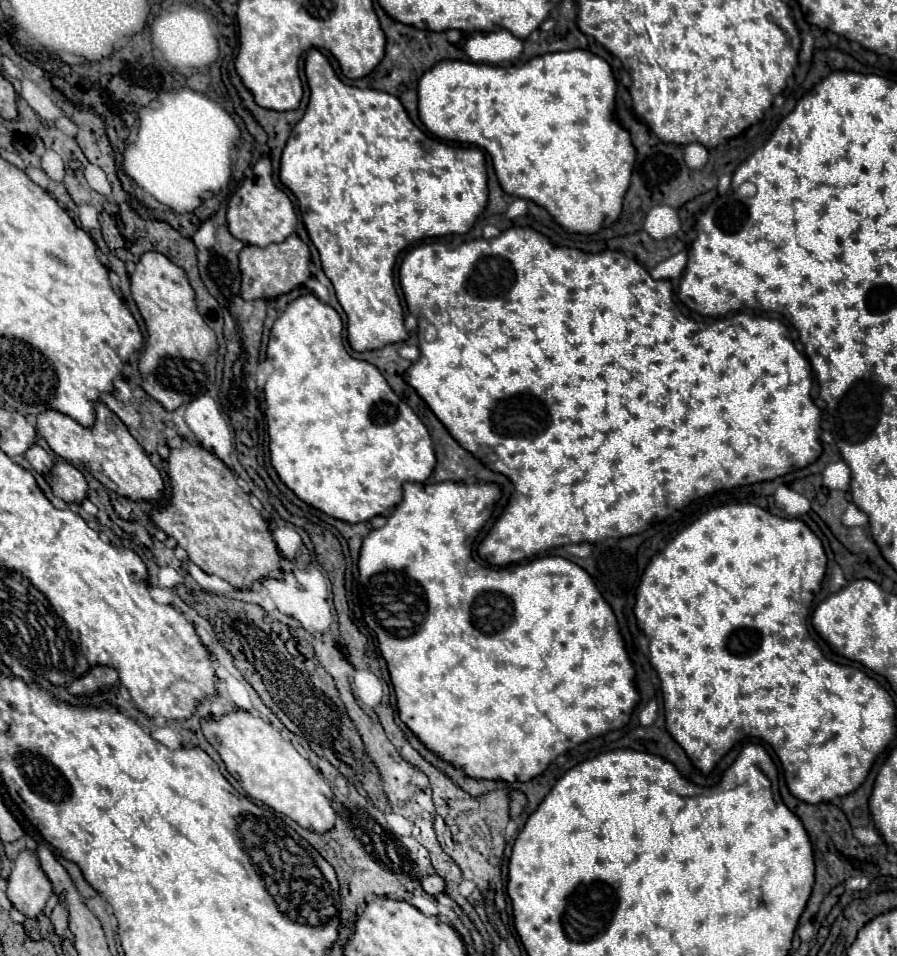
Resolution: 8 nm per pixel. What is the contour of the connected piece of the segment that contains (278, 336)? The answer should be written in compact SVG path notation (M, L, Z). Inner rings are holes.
M313 293L301 295L297 299L293 299L287 309L279 315L279 319L273 323L271 329L271 337L269 337L269 345L267 345L267 359L273 363L273 373L267 377L265 383L265 399L267 399L267 421L269 421L269 449L271 449L271 463L275 467L275 471L279 473L281 481L305 503L313 505L315 509L335 517L335 519L343 519L347 523L361 523L361 521L369 521L375 515L381 515L383 511L387 511L389 507L395 507L401 497L403 497L403 483L405 481L419 481L423 483L433 467L435 467L435 451L433 451L433 441L429 437L427 427L423 425L423 421L413 413L413 409L399 399L393 389L389 387L389 383L385 381L385 377L379 373L379 369L367 361L361 359L353 359L343 345L343 323L339 313L331 307L321 303Z

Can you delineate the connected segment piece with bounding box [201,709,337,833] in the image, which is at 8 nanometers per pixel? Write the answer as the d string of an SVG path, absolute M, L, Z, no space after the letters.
M239 709L223 715L219 721L203 721L201 729L205 739L219 751L227 771L241 783L251 799L287 815L309 831L327 833L335 827L337 813L331 807L335 797L331 787L321 779L317 769L263 719Z

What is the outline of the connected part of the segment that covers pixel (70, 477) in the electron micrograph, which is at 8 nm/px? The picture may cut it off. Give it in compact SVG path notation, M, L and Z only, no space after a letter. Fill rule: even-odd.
M57 461L55 469L45 475L45 479L51 485L53 493L67 503L81 503L83 499L87 499L89 485L83 473L67 461Z

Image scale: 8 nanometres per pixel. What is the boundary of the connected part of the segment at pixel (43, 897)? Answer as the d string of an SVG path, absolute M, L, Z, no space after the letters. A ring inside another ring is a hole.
M31 845L19 853L7 881L7 897L25 917L37 917L53 893L53 885L37 859L37 845Z

